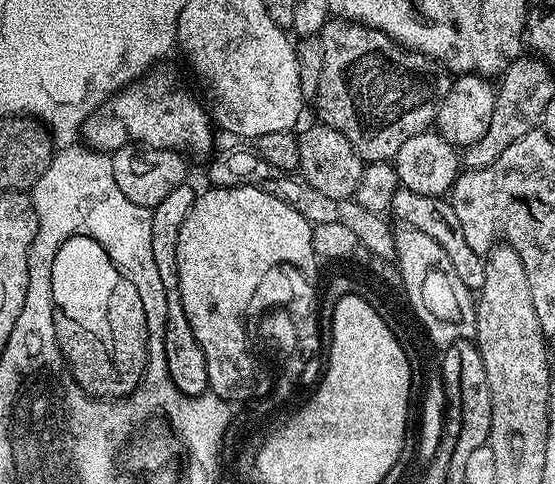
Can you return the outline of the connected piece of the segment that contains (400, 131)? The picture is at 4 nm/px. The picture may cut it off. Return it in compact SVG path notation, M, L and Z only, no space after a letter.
M332 17L322 26L320 38L324 49L324 73L320 73L317 118L342 133L366 163L394 160L396 153L400 153L400 145L404 145L408 137L416 137L416 133L434 127L434 118L438 116L444 97L448 97L452 82L451 72L441 63L403 47L375 27L351 23L349 19Z

